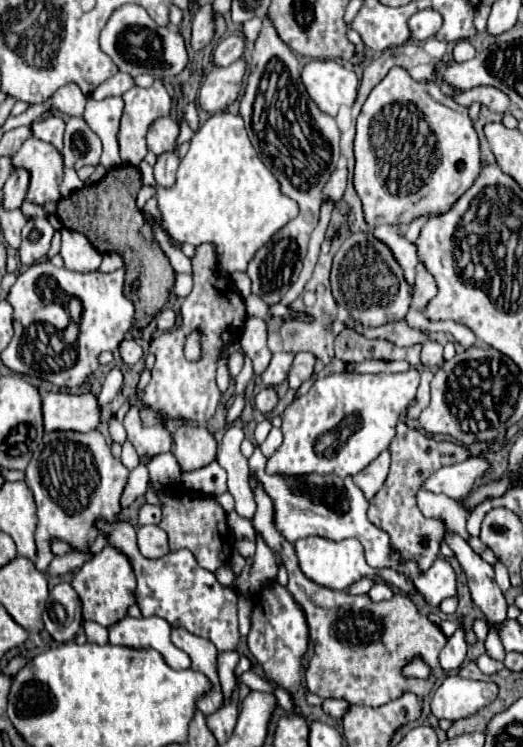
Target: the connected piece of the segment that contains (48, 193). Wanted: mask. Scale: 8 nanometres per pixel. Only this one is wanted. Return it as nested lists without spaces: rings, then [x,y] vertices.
[[[29,137],[13,157],[13,167],[23,167],[31,173],[27,201],[45,203],[59,199],[63,181],[63,155],[45,141]]]

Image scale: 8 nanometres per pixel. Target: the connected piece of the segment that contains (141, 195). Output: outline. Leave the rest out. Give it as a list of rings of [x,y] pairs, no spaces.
[[[143,185],[140,191],[137,194],[136,203],[137,209],[139,211],[143,211],[143,207],[145,207],[145,203],[147,203],[147,199],[151,199],[151,197],[155,197],[157,194],[156,189],[153,189],[152,186]]]

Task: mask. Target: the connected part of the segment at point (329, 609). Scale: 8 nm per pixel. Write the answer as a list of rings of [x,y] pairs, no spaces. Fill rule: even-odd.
[[[251,481],[251,487],[257,501],[253,527],[261,531],[265,543],[273,551],[279,551],[281,561],[289,573],[287,589],[303,609],[309,637],[315,643],[315,651],[305,673],[309,691],[317,693],[323,699],[335,697],[363,707],[381,707],[397,699],[403,691],[413,691],[421,699],[429,695],[435,679],[439,679],[443,673],[443,669],[439,669],[439,651],[447,643],[443,631],[425,615],[421,615],[415,603],[401,591],[395,591],[395,595],[387,601],[373,603],[367,595],[353,597],[347,591],[333,591],[307,579],[297,565],[293,545],[281,537],[273,525],[271,499],[257,487],[255,481]],[[417,655],[421,655],[421,659],[435,671],[433,681],[407,681],[407,677],[401,673],[401,669]]]

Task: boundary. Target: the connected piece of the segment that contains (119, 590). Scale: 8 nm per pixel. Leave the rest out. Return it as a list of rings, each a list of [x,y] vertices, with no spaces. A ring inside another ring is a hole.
[[[107,545],[87,565],[83,565],[75,573],[71,585],[77,591],[77,595],[81,597],[83,619],[97,621],[103,627],[109,627],[109,625],[117,623],[119,619],[123,619],[127,615],[127,607],[135,603],[135,575],[133,575],[133,567],[129,563],[127,555],[123,555],[113,545]]]

